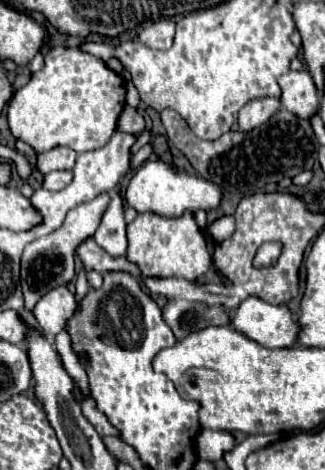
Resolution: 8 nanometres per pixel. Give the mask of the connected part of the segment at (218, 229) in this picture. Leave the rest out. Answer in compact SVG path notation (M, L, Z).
M223 216L223 218L215 220L215 222L209 226L209 234L211 234L217 242L227 240L233 232L235 232L235 220L233 220L233 216Z

